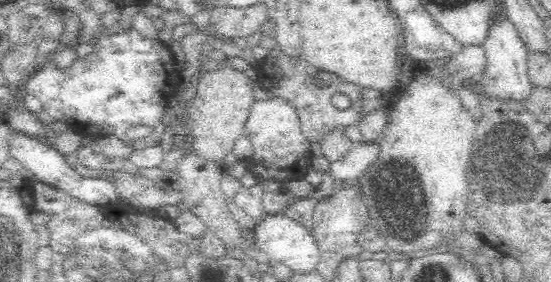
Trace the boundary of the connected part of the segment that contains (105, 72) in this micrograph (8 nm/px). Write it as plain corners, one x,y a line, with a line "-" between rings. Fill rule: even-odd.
133,27
119,34
107,34
95,41
93,51
84,57
76,57
70,66
60,67
52,59
51,50
43,55
25,75
17,88
17,94
30,94
41,100
46,112
53,114
58,121
68,123
82,136
114,135
123,140
132,149
145,149
165,142
166,124
164,111
168,99
174,96
176,87
182,84
181,68
171,48
160,39
144,38
-
132,126
150,126
154,129
152,136
132,140
128,138
128,130

